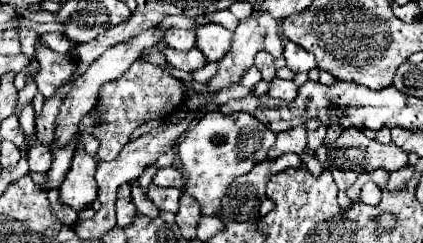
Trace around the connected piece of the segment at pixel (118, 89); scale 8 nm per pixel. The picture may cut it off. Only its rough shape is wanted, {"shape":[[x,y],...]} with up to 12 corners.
{"shape":[[137,59],[101,85],[79,131],[117,159],[145,121],[183,105],[185,89]]}

